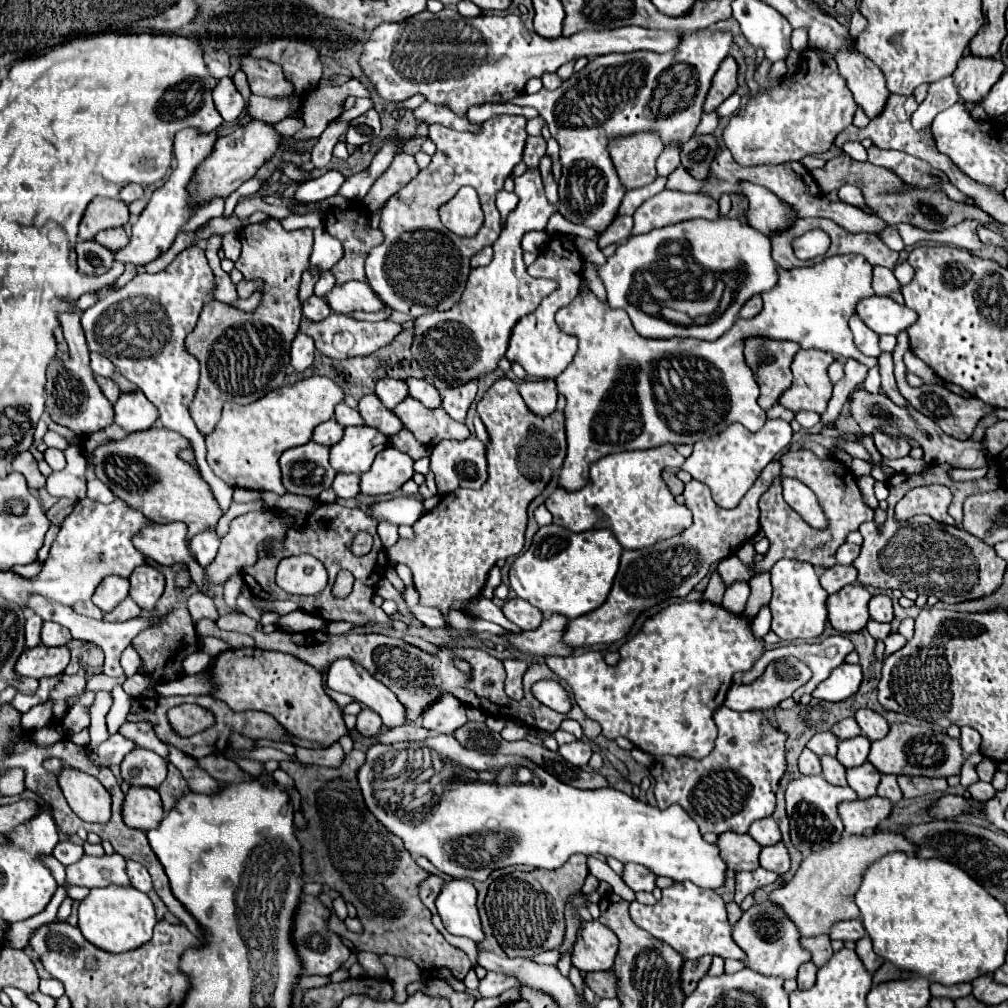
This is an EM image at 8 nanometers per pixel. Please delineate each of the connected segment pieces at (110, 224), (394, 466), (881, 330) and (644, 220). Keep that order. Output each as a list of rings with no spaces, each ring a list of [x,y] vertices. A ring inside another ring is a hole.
[[[93,198],[79,224],[79,238],[93,240],[93,236],[107,228],[123,228],[129,222],[129,206],[121,200]]]
[[[387,446],[385,450],[381,450],[381,454],[377,454],[373,466],[361,476],[359,488],[361,494],[371,496],[393,494],[411,476],[413,476],[413,460],[407,454],[395,450],[393,446]]]
[[[869,296],[857,302],[857,316],[877,334],[893,334],[897,336],[901,330],[911,326],[917,318],[913,310],[907,306],[899,306],[891,298]]]
[[[663,190],[645,200],[633,214],[633,234],[645,234],[653,228],[663,228],[691,218],[719,218],[719,204],[707,194],[685,194],[679,190]]]

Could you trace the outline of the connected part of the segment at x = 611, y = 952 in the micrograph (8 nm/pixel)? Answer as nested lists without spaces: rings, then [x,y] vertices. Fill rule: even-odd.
[[[583,922],[573,946],[573,964],[581,972],[611,970],[619,950],[619,938],[601,922]]]

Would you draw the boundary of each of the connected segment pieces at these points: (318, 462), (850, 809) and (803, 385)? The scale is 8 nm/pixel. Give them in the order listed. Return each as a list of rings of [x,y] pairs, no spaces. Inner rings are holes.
[[[317,442],[289,448],[281,454],[283,486],[289,494],[317,498],[327,490],[335,478],[335,470],[329,466],[329,448]]]
[[[871,796],[867,800],[851,800],[839,804],[839,816],[849,834],[865,834],[877,828],[889,814],[893,804],[887,798]]]
[[[799,350],[793,358],[791,372],[793,384],[781,394],[779,404],[791,412],[811,410],[825,412],[831,398],[831,382],[827,378],[827,366],[835,360],[833,354],[821,350]]]

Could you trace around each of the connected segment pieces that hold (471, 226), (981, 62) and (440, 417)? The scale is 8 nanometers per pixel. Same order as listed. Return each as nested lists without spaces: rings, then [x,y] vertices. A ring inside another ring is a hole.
[[[463,186],[445,206],[439,210],[439,218],[447,230],[461,238],[473,238],[483,226],[483,210],[477,192]]]
[[[965,56],[953,72],[953,80],[959,92],[959,98],[969,104],[977,104],[989,94],[997,78],[1001,78],[1005,66],[997,58],[979,58]]]
[[[411,396],[397,404],[393,408],[393,414],[425,446],[435,446],[441,440],[465,440],[471,436],[469,428],[453,420],[443,408],[429,410]]]

